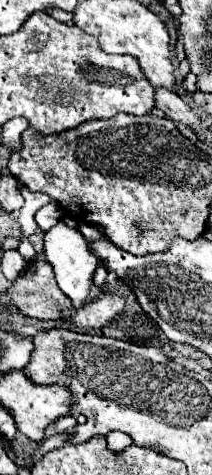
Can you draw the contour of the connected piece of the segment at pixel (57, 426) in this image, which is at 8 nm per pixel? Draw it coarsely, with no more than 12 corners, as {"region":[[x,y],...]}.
{"region":[[72,416],[56,420],[46,428],[46,438],[62,432],[72,430],[76,420]]}

